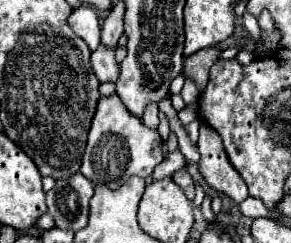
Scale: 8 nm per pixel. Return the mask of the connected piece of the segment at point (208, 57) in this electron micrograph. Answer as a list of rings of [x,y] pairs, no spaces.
[[[210,47],[210,49],[202,49],[184,59],[184,73],[196,83],[200,93],[204,91],[204,87],[208,83],[208,71],[218,61],[220,53],[222,53],[220,47]]]

